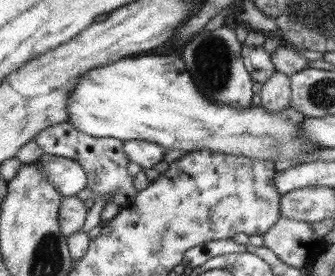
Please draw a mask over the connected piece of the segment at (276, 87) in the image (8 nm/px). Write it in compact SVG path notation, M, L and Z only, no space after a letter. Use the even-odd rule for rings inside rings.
M273 72L261 86L261 108L279 114L289 106L291 100L291 80L283 72Z

